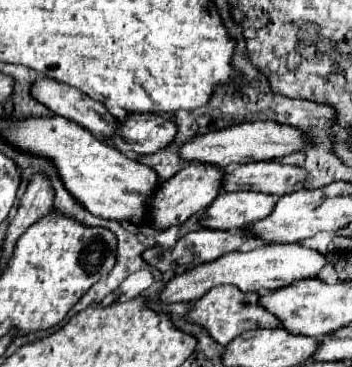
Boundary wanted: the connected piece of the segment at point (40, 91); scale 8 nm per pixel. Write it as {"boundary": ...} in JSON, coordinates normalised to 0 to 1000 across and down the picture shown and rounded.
{"boundary":[[[108,210],[85,237],[85,259],[131,286],[153,313],[233,341],[284,379],[295,379],[295,368],[318,373],[318,362],[330,362],[330,341],[341,341],[335,324],[324,324],[295,297],[295,286],[261,275],[256,264],[239,264],[222,243],[205,243],[199,232],[165,226],[153,215]]]}

